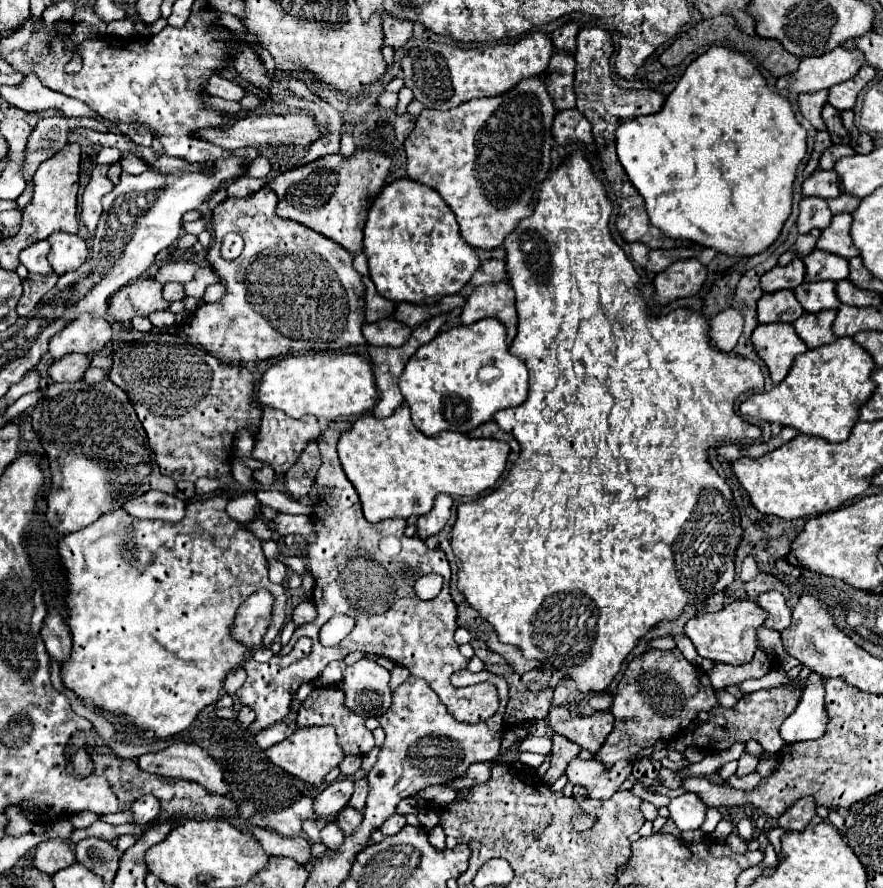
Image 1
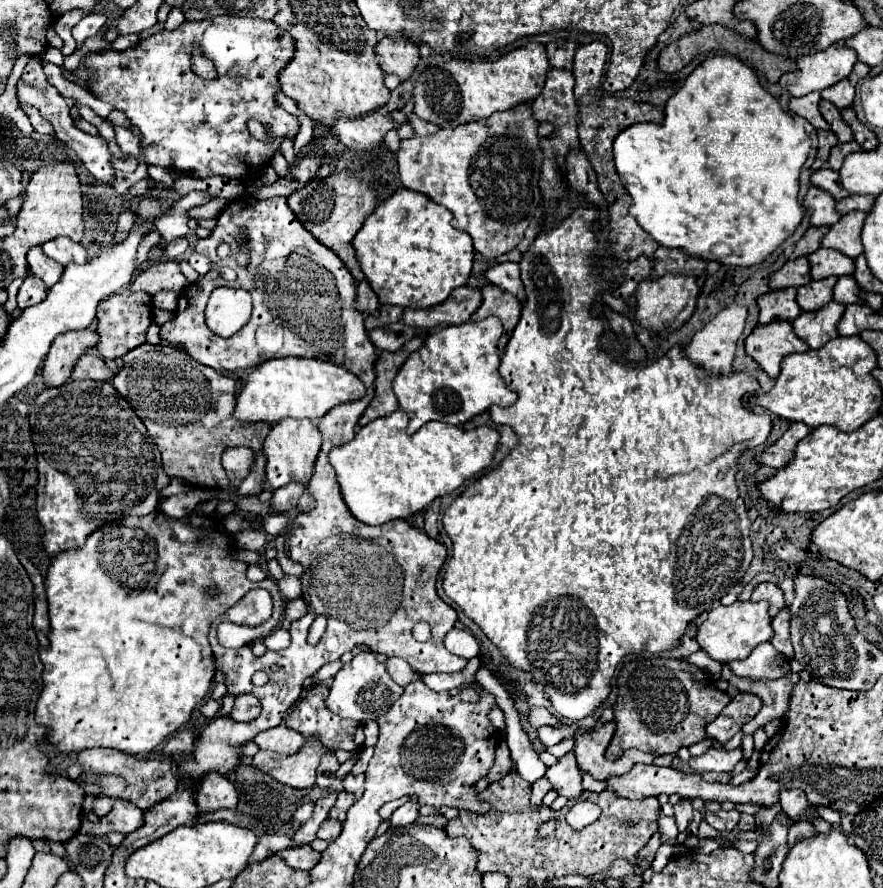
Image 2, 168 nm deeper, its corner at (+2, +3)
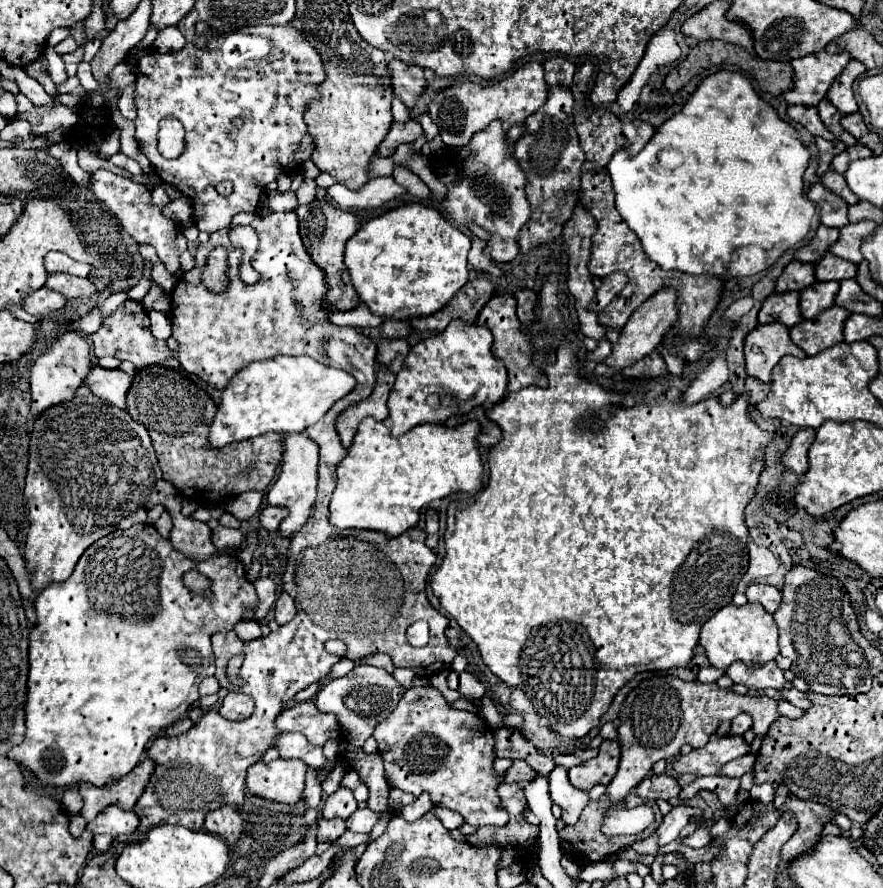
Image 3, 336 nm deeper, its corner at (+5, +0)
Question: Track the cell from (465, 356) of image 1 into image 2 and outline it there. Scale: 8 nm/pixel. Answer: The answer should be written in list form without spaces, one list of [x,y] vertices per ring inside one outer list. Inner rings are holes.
[[[488,316],[478,322],[464,322],[458,326],[446,326],[434,332],[420,350],[412,352],[394,378],[394,394],[400,408],[408,414],[408,434],[414,434],[430,420],[446,424],[464,424],[470,418],[482,414],[490,406],[512,406],[518,396],[510,390],[500,376],[500,352],[498,338],[502,336],[502,322],[496,316]]]

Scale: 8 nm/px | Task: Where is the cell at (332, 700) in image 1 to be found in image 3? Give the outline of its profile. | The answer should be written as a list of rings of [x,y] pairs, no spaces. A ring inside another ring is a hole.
[[[313,701],[297,703],[295,707],[281,711],[275,719],[275,727],[281,733],[305,733],[313,745],[325,745],[325,741],[341,737],[341,729],[333,713],[321,713]]]

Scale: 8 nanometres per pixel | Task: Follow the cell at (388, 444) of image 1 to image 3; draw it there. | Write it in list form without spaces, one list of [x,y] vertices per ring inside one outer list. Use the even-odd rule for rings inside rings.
[[[363,419],[357,427],[353,445],[349,447],[347,457],[337,467],[337,489],[329,503],[329,523],[337,529],[367,529],[367,531],[381,531],[387,537],[397,537],[403,531],[415,527],[419,523],[421,507],[429,505],[431,501],[449,497],[453,493],[467,493],[475,495],[481,489],[483,465],[477,451],[475,437],[479,435],[477,421],[465,421],[453,429],[425,423],[409,429],[399,439],[391,437],[389,427],[381,421]]]

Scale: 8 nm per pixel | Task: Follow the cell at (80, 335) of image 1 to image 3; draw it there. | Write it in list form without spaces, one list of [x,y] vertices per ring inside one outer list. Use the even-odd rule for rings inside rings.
[[[75,331],[59,335],[31,367],[31,413],[33,417],[39,417],[45,409],[53,405],[71,401],[77,389],[81,387],[81,383],[85,381],[85,377],[89,375],[91,367],[93,367],[93,361],[91,361],[91,351],[89,351],[87,341]]]

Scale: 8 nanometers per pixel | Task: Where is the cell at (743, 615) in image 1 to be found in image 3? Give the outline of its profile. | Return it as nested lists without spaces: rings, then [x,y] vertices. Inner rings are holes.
[[[747,603],[743,607],[727,605],[719,609],[711,621],[701,629],[701,647],[705,649],[709,661],[717,669],[727,669],[733,661],[743,661],[747,667],[761,667],[779,655],[779,631],[773,615],[763,609],[763,605]]]

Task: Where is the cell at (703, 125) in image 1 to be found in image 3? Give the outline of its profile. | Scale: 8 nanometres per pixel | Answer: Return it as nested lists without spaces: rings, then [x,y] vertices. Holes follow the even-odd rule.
[[[717,71],[701,81],[697,91],[689,99],[689,103],[677,115],[673,115],[669,121],[665,121],[655,131],[653,139],[635,157],[629,157],[627,151],[617,151],[611,159],[611,163],[607,165],[607,169],[611,175],[611,183],[613,183],[613,191],[615,191],[615,207],[617,207],[619,215],[625,219],[629,229],[635,231],[635,235],[639,237],[645,255],[651,261],[655,261],[661,269],[681,271],[681,273],[689,273],[689,275],[747,277],[747,275],[755,275],[755,273],[769,269],[787,249],[791,249],[793,245],[801,243],[807,237],[811,219],[815,215],[815,205],[803,197],[803,173],[807,169],[807,163],[809,163],[809,149],[797,139],[797,131],[789,123],[779,119],[775,109],[755,93],[751,83],[735,71]],[[669,149],[675,149],[681,155],[681,163],[673,169],[659,163],[659,153],[669,151]]]

